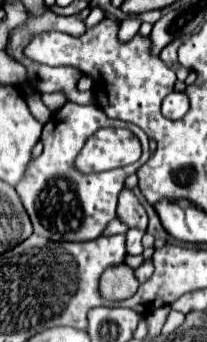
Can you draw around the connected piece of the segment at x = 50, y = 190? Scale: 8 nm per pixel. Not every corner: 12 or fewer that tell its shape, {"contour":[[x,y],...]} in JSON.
{"contour":[[66,102],[44,124],[44,152],[16,192],[34,234],[102,236],[126,178],[148,160],[100,172],[74,166],[108,124],[96,104]]}

